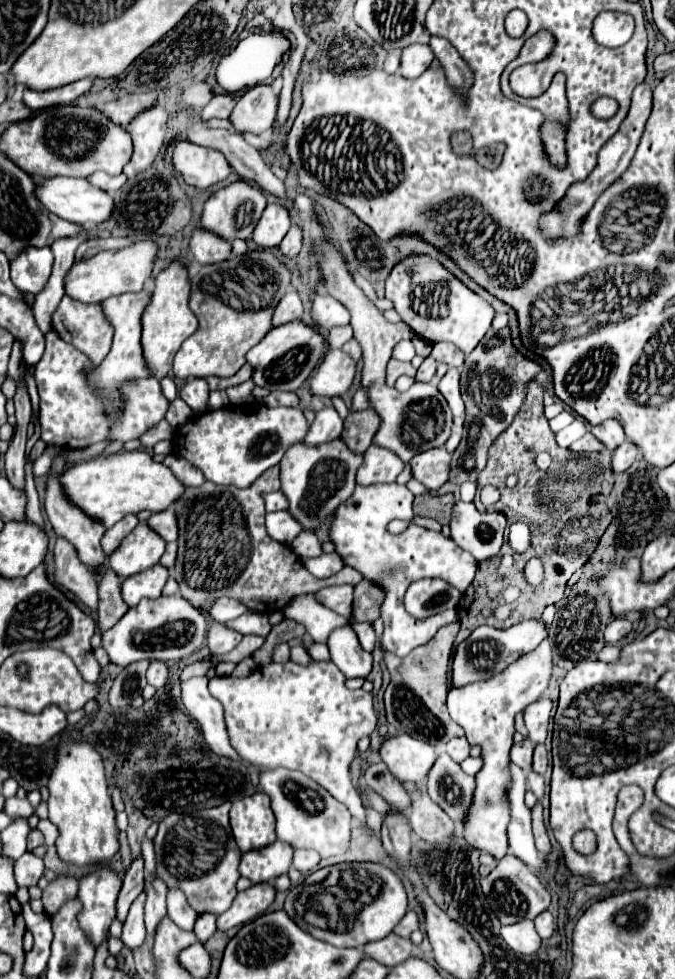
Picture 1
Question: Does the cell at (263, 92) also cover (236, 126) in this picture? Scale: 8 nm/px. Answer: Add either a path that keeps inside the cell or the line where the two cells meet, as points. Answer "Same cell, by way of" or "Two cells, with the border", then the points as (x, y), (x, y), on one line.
Same cell, by way of (257, 113)

